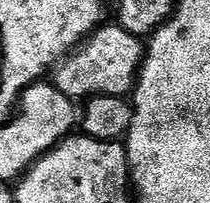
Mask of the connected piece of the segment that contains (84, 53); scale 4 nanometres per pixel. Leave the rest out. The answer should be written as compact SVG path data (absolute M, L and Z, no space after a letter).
M103 24L53 71L52 85L72 100L100 96L126 98L137 83L143 57L143 39L132 36L123 26Z

